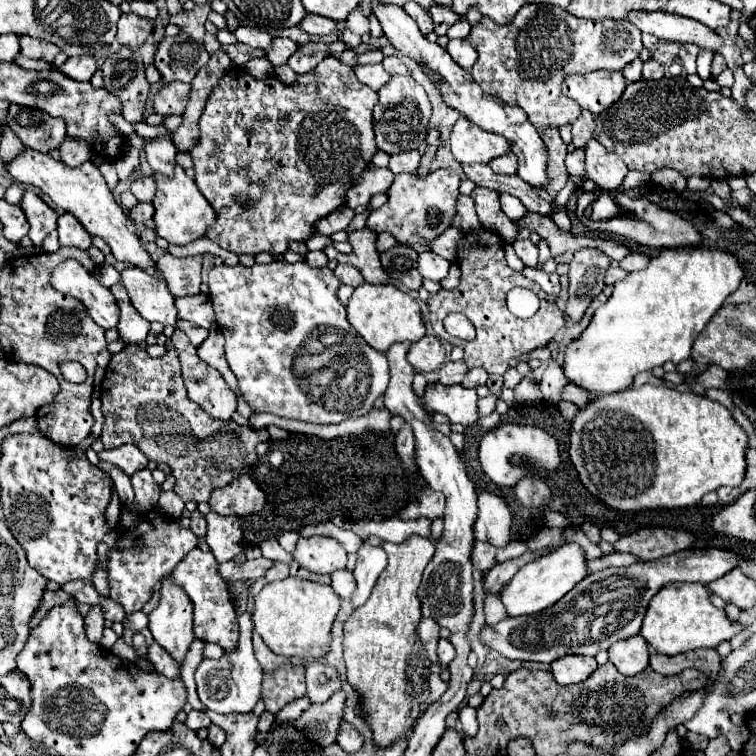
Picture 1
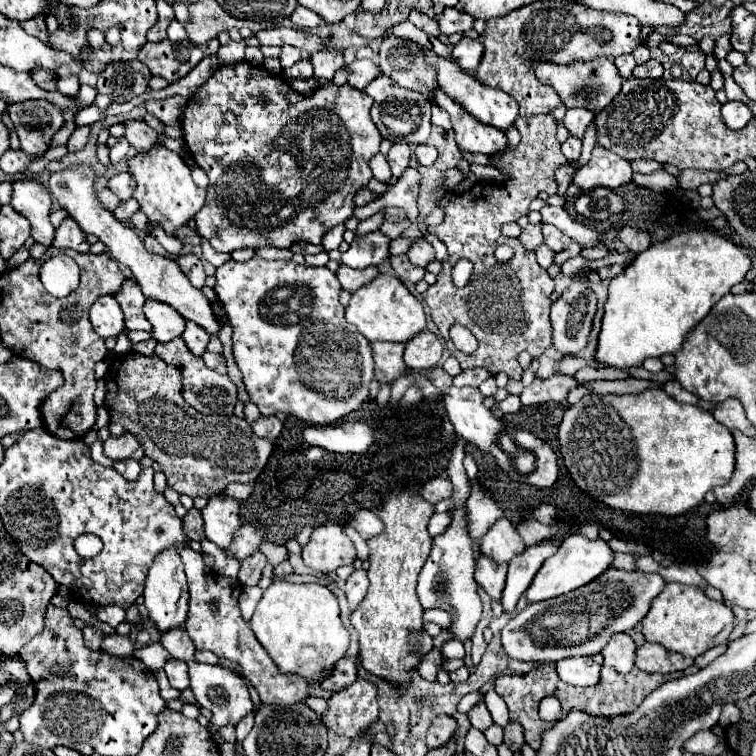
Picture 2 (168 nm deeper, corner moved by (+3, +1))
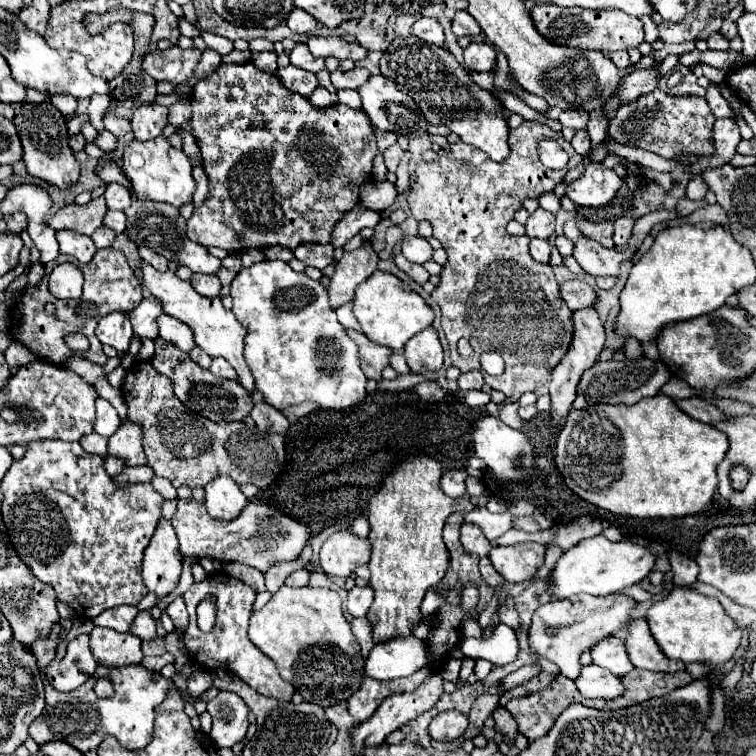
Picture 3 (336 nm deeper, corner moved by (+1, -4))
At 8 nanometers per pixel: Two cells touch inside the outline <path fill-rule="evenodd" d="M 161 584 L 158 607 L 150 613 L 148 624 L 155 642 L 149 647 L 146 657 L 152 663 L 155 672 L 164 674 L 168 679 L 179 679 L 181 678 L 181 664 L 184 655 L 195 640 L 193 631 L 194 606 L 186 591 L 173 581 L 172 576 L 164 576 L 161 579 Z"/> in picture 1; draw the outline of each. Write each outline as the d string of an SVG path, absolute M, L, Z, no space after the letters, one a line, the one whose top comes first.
M164 576L161 584L158 607L150 613L148 627L155 643L182 664L184 655L195 640L194 606L186 591L173 581L172 576Z
M152 643L147 652L147 659L153 665L155 672L164 674L168 679L181 678L181 664L170 656L170 653L158 643Z

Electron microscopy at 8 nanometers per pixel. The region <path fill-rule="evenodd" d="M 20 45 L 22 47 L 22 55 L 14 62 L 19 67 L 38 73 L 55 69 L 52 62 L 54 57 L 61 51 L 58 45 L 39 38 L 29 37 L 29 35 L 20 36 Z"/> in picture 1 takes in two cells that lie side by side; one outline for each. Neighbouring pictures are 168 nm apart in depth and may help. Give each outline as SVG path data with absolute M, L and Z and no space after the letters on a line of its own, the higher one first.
M29 35L20 36L20 45L22 47L22 56L44 60L45 63L52 63L54 57L61 51L58 45L39 38L29 37Z
M19 56L17 60L14 62L18 64L19 67L23 67L24 69L29 69L31 71L36 71L40 73L40 71L45 70L54 70L55 67L52 63L45 63L44 60L36 60L30 59L29 57Z

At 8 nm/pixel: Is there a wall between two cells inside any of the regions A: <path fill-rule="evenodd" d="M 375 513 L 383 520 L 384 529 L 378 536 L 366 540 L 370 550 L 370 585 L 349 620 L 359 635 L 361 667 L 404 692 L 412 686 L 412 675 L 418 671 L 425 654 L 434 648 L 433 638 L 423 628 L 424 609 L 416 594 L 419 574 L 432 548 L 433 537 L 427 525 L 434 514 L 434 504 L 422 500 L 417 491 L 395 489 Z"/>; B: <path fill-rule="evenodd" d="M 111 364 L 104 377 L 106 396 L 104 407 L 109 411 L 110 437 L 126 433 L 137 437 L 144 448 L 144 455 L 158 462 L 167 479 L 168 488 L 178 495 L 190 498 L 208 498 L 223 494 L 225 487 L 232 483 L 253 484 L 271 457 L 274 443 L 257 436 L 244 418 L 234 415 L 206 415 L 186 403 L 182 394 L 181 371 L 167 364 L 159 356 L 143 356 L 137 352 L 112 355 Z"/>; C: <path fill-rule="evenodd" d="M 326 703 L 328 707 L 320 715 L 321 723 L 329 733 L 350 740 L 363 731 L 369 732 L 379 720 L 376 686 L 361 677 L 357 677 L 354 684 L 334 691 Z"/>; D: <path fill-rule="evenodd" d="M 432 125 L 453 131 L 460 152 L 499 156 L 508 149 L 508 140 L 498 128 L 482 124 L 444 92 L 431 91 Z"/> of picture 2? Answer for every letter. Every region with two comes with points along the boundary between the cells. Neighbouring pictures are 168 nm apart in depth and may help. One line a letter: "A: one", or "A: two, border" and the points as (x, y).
A: one
B: one
C: one
D: two, border (434, 92), (433, 101), (447, 113), (451, 130)

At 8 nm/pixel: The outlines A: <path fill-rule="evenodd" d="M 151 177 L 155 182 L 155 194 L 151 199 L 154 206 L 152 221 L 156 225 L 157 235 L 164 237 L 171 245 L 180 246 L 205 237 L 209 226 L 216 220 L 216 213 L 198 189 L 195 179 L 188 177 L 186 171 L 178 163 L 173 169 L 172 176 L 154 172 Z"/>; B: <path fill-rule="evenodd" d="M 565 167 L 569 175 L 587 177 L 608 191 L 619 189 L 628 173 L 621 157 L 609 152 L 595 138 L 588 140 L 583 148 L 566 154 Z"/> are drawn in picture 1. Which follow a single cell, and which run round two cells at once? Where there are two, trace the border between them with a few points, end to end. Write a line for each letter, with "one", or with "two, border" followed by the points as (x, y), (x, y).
A: one
B: two, border (583, 148), (584, 162), (585, 176)

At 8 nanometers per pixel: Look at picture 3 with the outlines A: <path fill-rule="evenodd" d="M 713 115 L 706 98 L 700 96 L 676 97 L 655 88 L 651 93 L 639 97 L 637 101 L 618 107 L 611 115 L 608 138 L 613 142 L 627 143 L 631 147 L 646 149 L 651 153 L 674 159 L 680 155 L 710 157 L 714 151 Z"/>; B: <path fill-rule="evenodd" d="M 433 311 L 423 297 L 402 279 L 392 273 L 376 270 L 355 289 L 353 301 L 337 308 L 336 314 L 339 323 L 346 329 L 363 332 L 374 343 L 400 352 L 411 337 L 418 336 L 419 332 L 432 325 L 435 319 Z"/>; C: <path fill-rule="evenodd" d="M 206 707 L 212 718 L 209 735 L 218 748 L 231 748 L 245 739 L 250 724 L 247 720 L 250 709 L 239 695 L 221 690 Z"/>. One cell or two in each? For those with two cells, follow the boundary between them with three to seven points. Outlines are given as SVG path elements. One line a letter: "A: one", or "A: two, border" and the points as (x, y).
A: one
B: two, border (352, 302), (351, 310), (362, 331)
C: one

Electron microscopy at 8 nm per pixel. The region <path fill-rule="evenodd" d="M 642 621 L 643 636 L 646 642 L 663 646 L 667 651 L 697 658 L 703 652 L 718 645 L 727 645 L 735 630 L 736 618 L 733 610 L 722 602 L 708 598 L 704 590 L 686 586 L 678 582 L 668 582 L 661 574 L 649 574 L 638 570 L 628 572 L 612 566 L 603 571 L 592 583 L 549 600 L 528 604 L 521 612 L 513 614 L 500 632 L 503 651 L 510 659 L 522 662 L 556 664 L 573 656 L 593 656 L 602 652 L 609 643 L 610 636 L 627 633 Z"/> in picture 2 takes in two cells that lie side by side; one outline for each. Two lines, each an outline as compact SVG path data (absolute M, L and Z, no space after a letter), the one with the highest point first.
M612 566L603 571L592 583L571 591L568 595L561 595L549 600L528 604L521 612L513 614L500 632L503 651L510 659L522 662L556 664L565 658L573 656L593 656L602 652L602 648L609 643L610 636L627 633L633 630L639 621L649 612L652 601L665 588L667 580L661 574L649 574L638 570L628 572Z
M668 582L662 592L652 601L649 612L642 621L646 642L663 646L667 651L697 658L703 652L718 645L727 645L735 630L733 610L722 602L708 598L704 590L678 582Z

